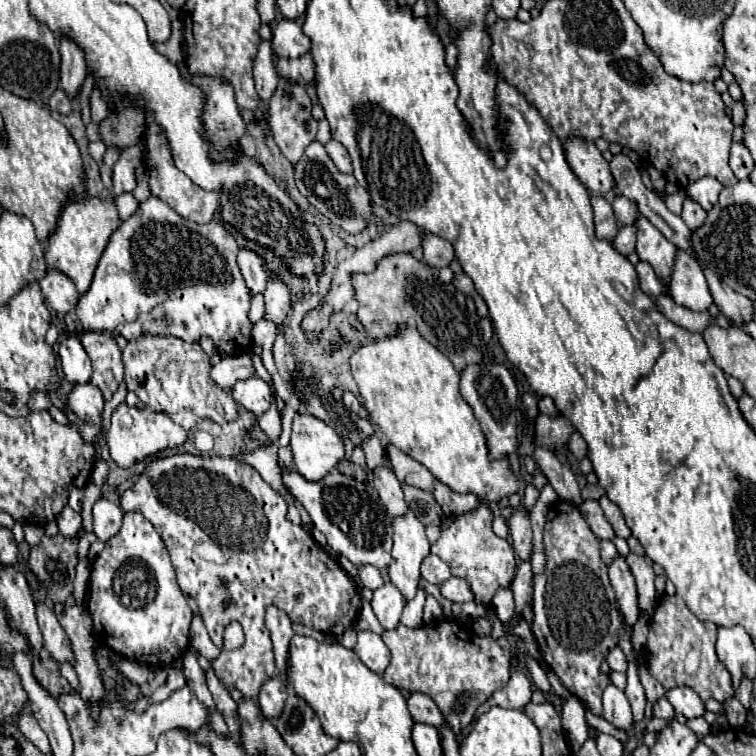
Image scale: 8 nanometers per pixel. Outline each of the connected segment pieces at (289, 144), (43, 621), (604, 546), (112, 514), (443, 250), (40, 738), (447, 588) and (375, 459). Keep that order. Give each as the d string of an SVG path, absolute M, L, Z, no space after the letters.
M280 78L276 92L272 94L270 102L268 102L268 126L272 130L272 138L278 144L278 148L282 150L282 154L296 164L300 160L300 156L304 154L304 148L314 140L316 136L316 120L312 118L312 104L310 104L310 96L304 90L304 86L284 80Z
M36 602L36 616L38 616L38 626L42 630L42 636L44 636L44 646L52 654L52 658L56 662L68 660L74 664L70 640L68 640L64 628L60 626L58 618L54 616L54 612L48 606L44 606L44 602Z
M602 540L600 542L600 554L602 554L602 560L606 564L610 564L618 556L618 552L616 552L616 548L614 548L614 544L610 540Z
M100 498L94 504L94 534L98 536L98 540L106 542L110 540L122 526L122 508L106 498Z
M426 234L426 240L422 240L422 248L424 248L424 262L430 264L430 268L440 270L444 266L448 266L454 260L454 248L448 240L434 236L434 234Z
M22 714L18 720L18 728L24 734L24 738L28 742L32 742L42 754L50 754L50 744L48 744L48 736L44 734L44 730L40 728L40 724L34 720L34 716L30 714Z
M450 578L440 586L440 592L450 602L470 602L474 600L474 592L470 592L470 586L464 578Z
M370 436L370 440L362 440L360 448L362 448L362 450L364 450L364 454L366 454L366 462L368 462L370 470L372 470L372 468L376 468L376 466L386 464L384 448L382 448L382 444L380 444L380 440L378 440L376 436Z

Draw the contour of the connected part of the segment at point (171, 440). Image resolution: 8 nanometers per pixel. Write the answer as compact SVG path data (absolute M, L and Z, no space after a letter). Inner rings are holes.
M120 404L112 414L112 426L108 428L106 444L108 444L112 460L120 468L130 468L136 462L142 462L142 460L146 460L146 458L150 458L166 448L176 448L176 446L184 444L186 438L188 438L186 430L180 428L178 424L174 424L166 414Z

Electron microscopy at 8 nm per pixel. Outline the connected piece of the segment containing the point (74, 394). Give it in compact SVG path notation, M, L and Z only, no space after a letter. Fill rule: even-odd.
M78 384L68 394L68 408L82 420L86 420L92 426L100 424L100 416L104 410L104 398L94 384Z

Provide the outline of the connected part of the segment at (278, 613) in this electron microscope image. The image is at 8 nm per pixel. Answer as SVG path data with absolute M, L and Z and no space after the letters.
M268 606L266 608L266 628L270 630L270 638L272 638L272 644L274 644L274 656L276 656L276 666L280 668L280 672L282 672L282 678L284 678L284 672L286 672L286 656L288 656L288 642L290 642L290 638L292 638L292 622L290 622L290 618L280 610L280 608L276 608L276 606Z

